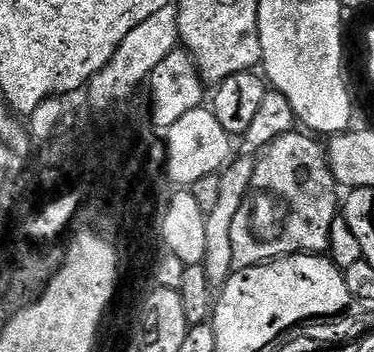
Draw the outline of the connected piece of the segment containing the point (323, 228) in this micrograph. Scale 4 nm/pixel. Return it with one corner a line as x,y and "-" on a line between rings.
293,129
273,139
259,152
251,186
288,206
288,224
284,227
284,235
267,239
253,234
247,222
237,222
230,233
233,268
257,267
259,263
286,255
319,255
328,251
330,229
338,218
338,186
328,167
325,148
321,144
319,147
311,134
303,134

